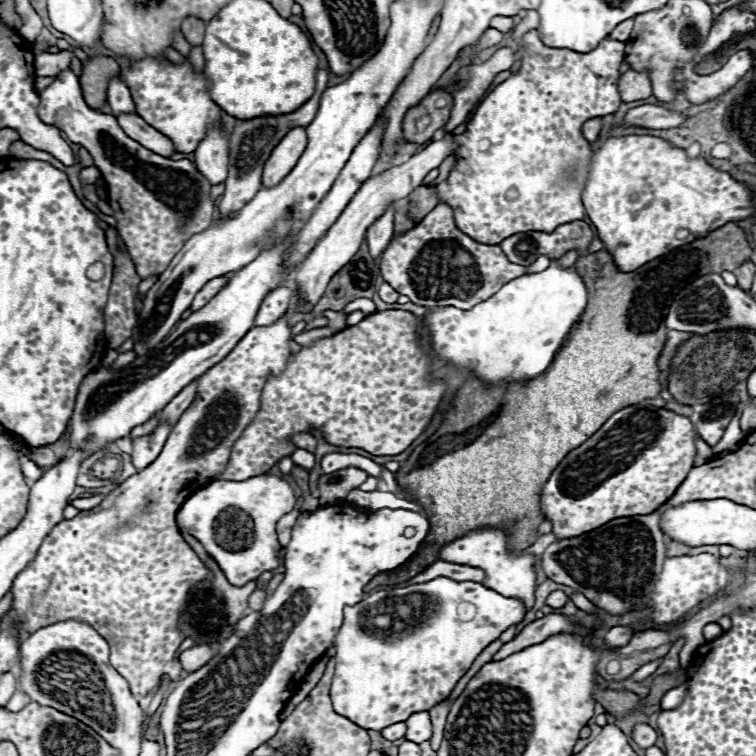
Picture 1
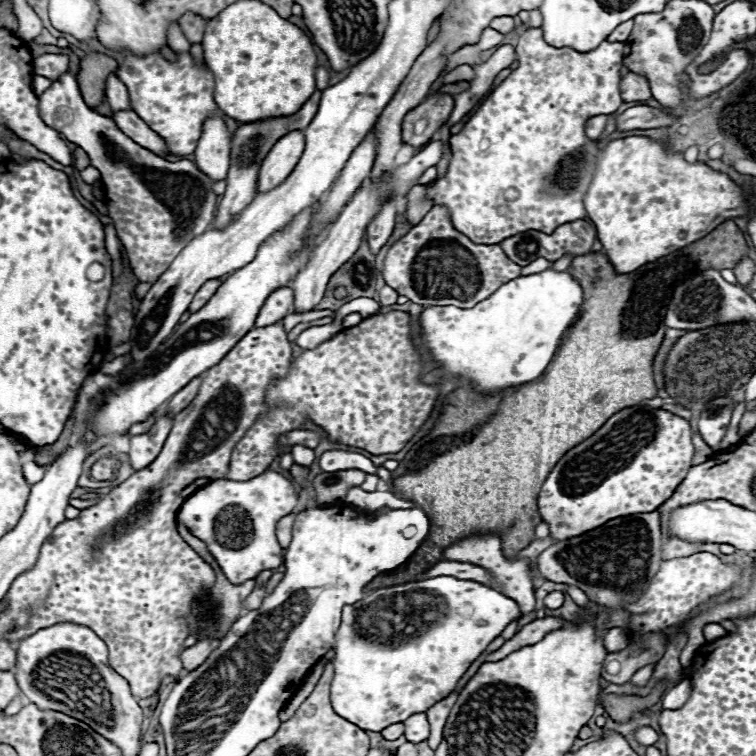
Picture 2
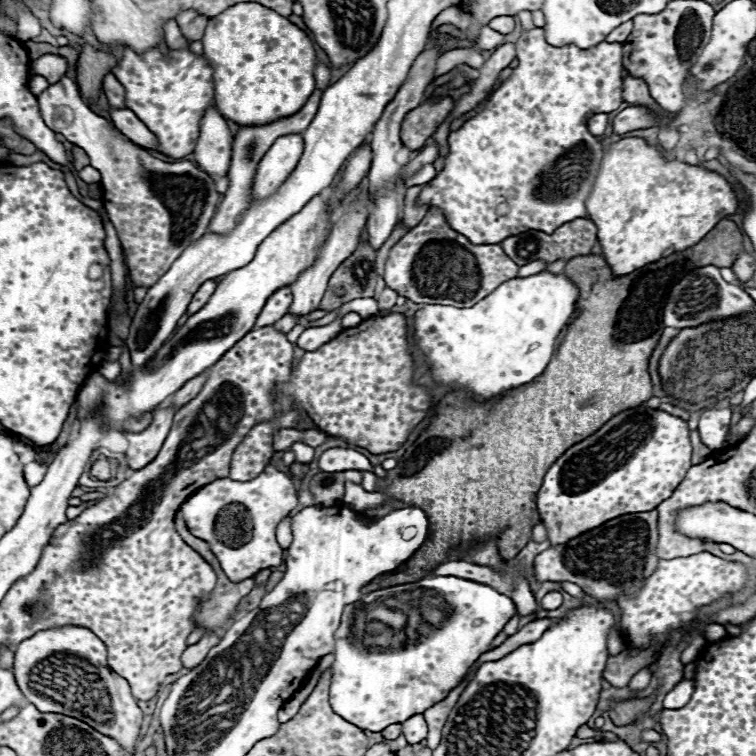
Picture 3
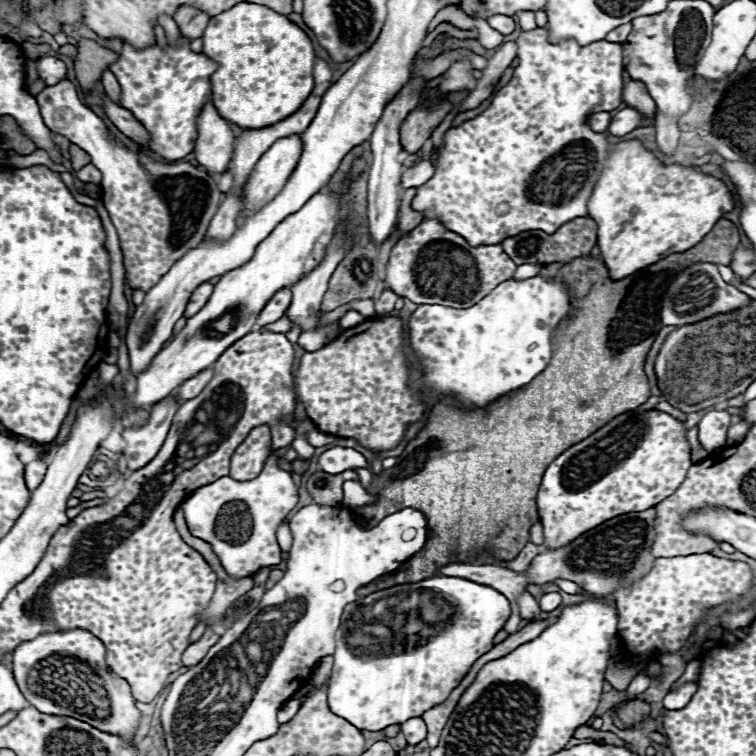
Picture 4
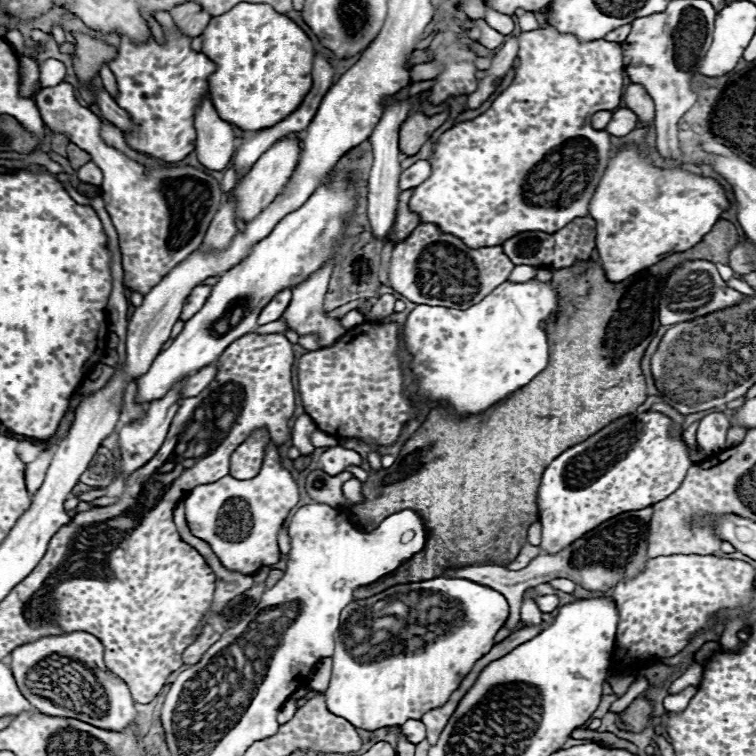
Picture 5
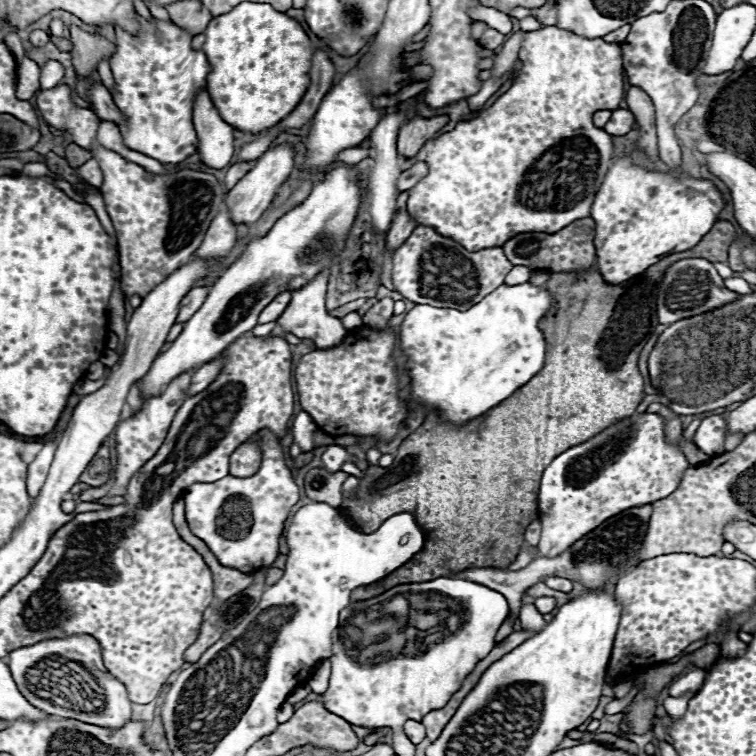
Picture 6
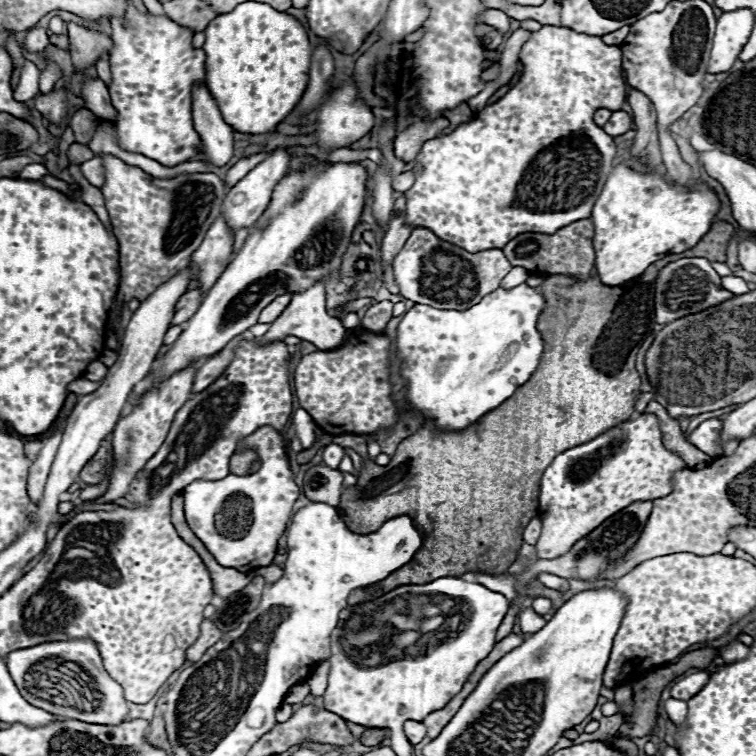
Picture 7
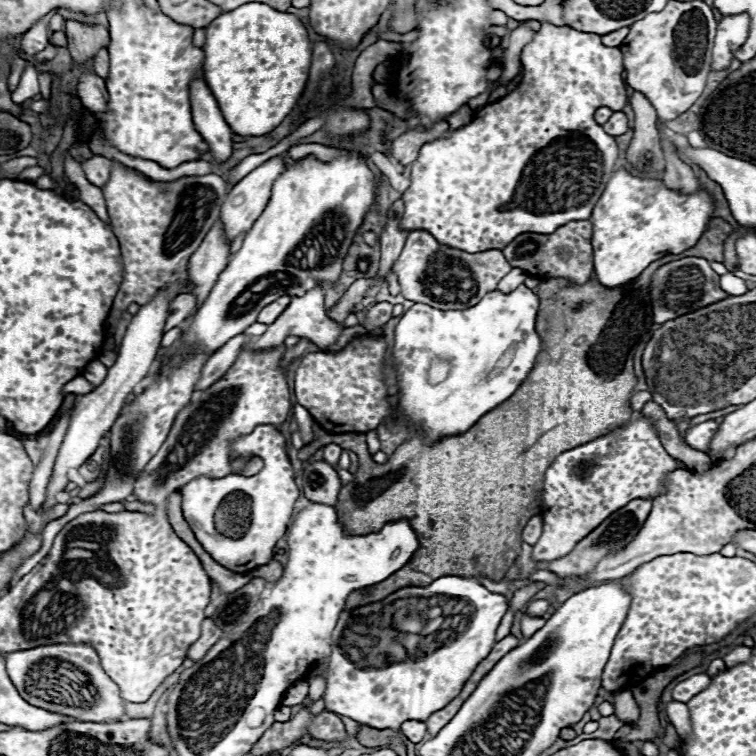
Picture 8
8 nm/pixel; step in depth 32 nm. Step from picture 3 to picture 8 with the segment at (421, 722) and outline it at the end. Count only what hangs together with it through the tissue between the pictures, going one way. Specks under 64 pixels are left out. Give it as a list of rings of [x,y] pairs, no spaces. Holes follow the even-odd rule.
[[[408,720],[408,722],[404,722],[400,726],[400,730],[410,742],[420,742],[424,738],[424,734],[426,734],[426,726],[420,720]]]

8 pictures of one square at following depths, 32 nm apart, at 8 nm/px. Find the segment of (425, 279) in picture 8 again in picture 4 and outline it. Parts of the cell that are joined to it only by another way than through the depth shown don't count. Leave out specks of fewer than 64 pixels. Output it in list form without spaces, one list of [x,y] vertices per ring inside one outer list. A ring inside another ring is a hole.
[[[424,220],[412,232],[396,242],[390,252],[390,262],[386,268],[386,284],[402,298],[408,298],[416,304],[440,304],[440,306],[460,306],[468,308],[488,296],[500,282],[512,278],[516,264],[504,254],[502,246],[468,246],[464,238],[446,230],[438,220]]]

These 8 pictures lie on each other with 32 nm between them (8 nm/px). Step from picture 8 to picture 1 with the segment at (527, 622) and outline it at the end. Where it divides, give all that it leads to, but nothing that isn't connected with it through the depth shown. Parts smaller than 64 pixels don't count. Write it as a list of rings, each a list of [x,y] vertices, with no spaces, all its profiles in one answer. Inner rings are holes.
[[[484,528],[484,530],[472,530],[466,536],[446,544],[440,550],[440,560],[444,562],[454,562],[454,564],[466,564],[474,568],[482,568],[486,572],[486,580],[482,582],[484,586],[498,590],[504,596],[520,598],[520,602],[530,610],[534,606],[534,590],[536,590],[536,572],[534,556],[524,556],[520,552],[508,552],[506,550],[506,532],[500,528]]]

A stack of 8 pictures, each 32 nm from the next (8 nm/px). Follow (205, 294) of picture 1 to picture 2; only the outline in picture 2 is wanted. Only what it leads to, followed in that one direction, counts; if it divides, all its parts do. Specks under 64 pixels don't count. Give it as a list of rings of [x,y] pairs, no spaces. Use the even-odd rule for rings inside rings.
[[[214,278],[214,280],[208,280],[198,292],[196,292],[196,296],[194,296],[194,300],[190,302],[190,308],[188,308],[188,312],[192,314],[192,312],[196,312],[196,310],[200,310],[200,306],[204,306],[206,302],[208,302],[208,298],[212,298],[212,294],[218,290],[218,286],[222,284],[222,280],[220,278]]]

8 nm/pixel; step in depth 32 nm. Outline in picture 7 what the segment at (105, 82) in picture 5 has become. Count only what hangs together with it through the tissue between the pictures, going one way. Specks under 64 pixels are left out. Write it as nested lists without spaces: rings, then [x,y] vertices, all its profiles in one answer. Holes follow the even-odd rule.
[[[102,54],[98,60],[96,60],[96,74],[98,74],[98,78],[102,78],[106,84],[110,82],[110,68],[108,68],[108,56],[106,54]]]

